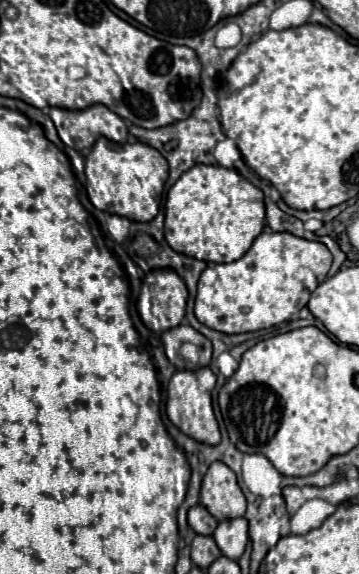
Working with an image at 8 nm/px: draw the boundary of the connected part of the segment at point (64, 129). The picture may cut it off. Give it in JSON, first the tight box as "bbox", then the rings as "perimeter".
{"bbox":[50,105,128,151],"perimeter":[[[94,105],[84,111],[68,111],[54,107],[50,109],[50,117],[64,145],[76,151],[92,149],[98,137],[106,137],[120,145],[128,143],[126,123],[104,105]]]}

